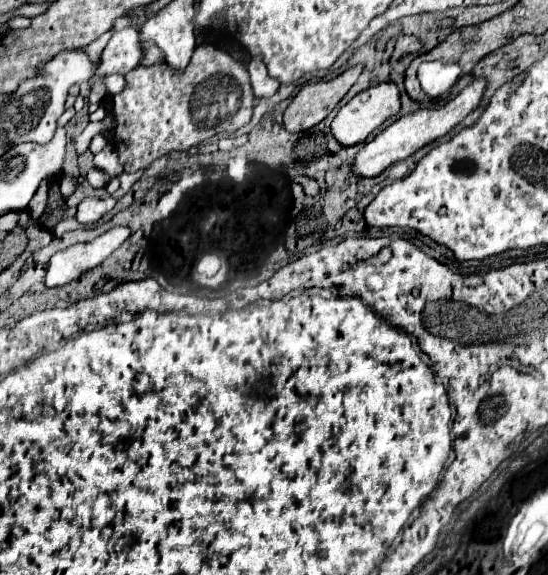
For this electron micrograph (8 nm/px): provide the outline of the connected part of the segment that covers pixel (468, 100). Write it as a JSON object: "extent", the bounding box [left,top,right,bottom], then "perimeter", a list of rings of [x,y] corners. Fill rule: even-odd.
{"extent":[351,79,487,177],"perimeter":[[[475,79],[473,83],[469,83],[455,99],[451,99],[449,103],[441,105],[441,107],[433,107],[433,109],[419,109],[411,115],[399,117],[397,121],[393,121],[387,129],[383,129],[379,135],[375,135],[351,161],[351,171],[359,177],[377,177],[381,175],[389,165],[407,159],[409,155],[413,155],[415,151],[419,151],[421,147],[433,143],[435,139],[447,135],[455,125],[459,125],[469,113],[473,113],[481,99],[483,93],[487,89],[487,79]]]}

